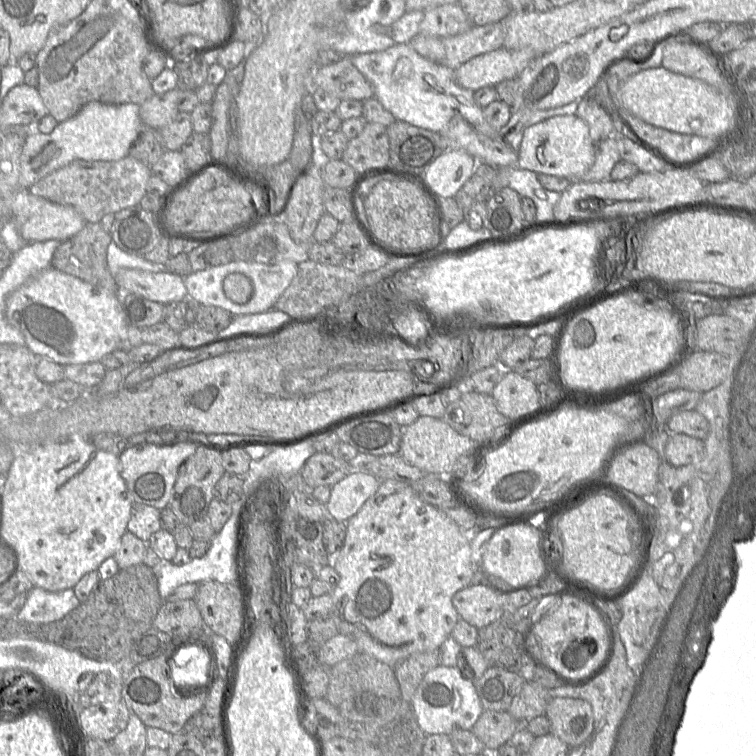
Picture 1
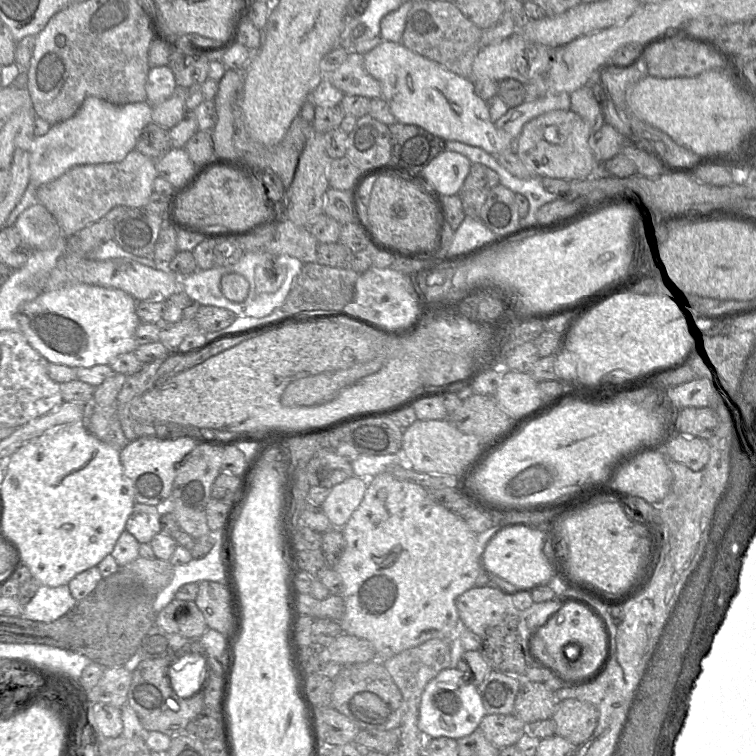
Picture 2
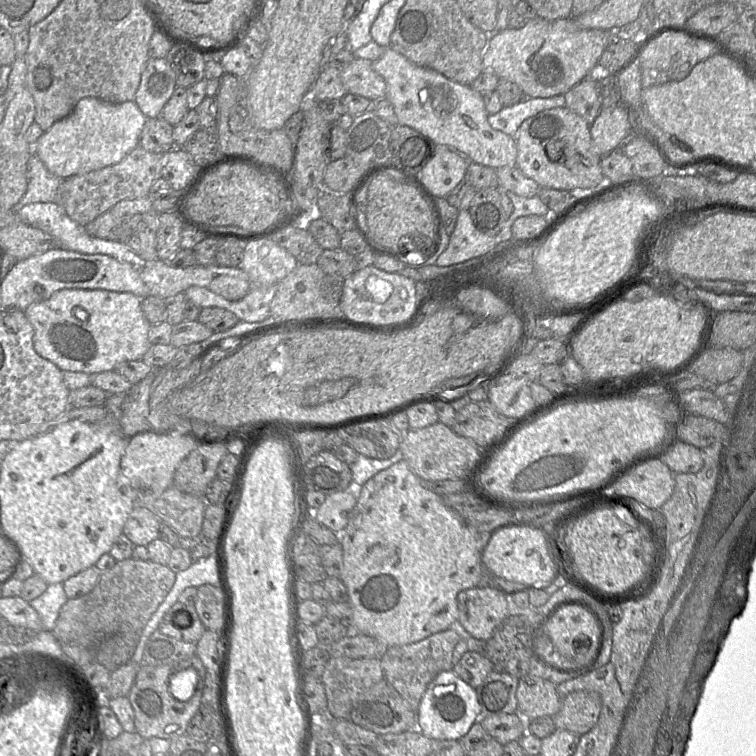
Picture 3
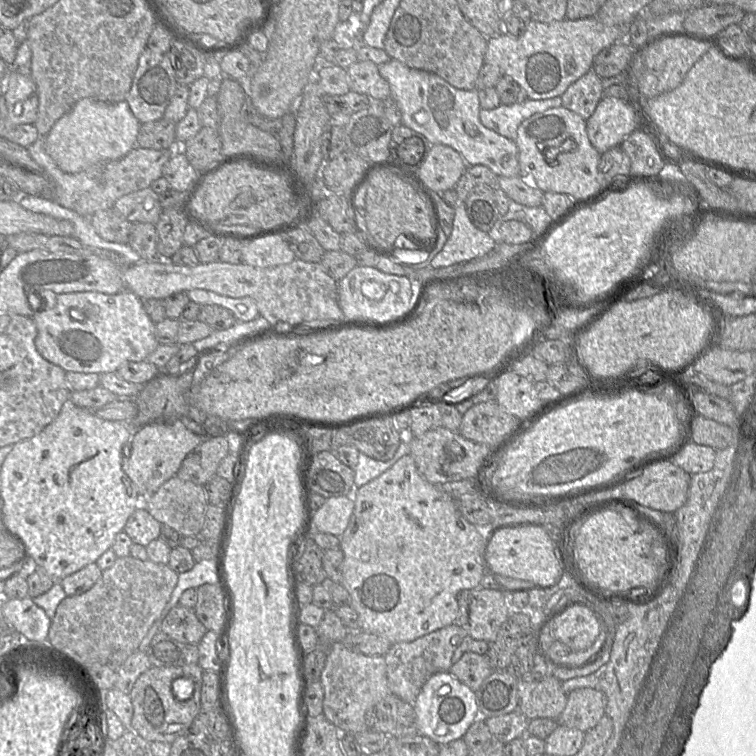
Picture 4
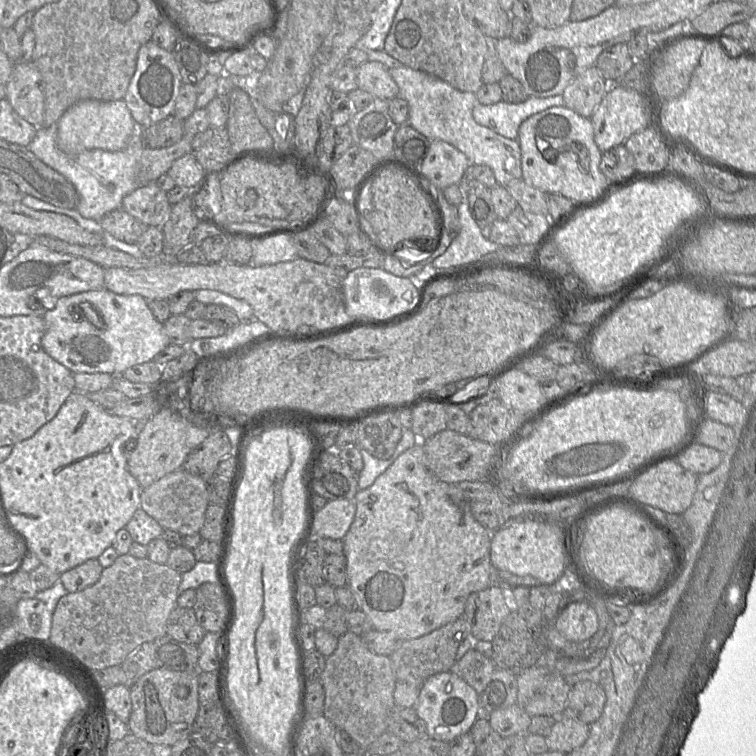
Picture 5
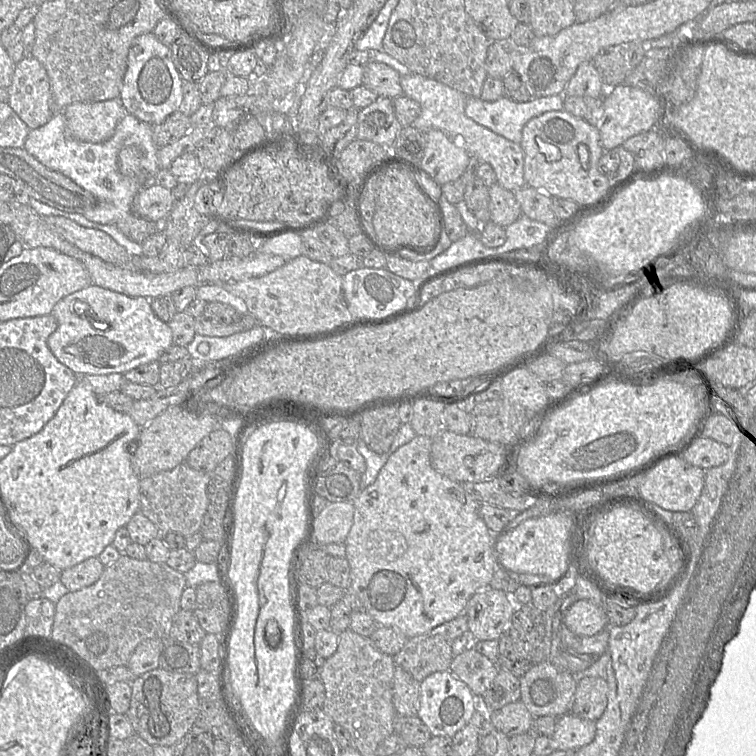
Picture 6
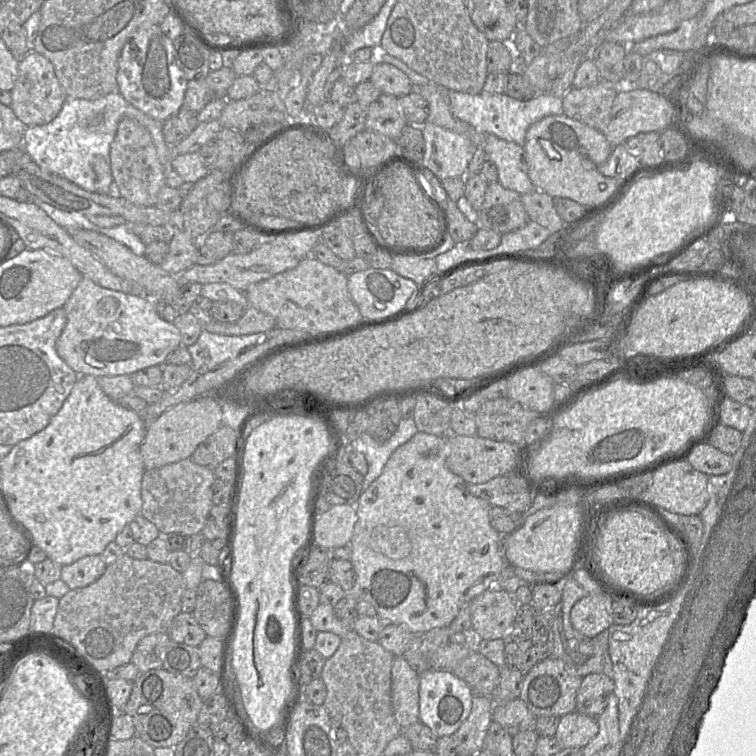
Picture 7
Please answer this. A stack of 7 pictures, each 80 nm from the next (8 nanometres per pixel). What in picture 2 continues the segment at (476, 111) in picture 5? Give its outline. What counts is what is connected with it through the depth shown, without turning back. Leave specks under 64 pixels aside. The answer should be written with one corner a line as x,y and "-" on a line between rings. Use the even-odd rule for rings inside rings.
566,92
546,95
533,101
525,100
522,104
510,107
495,122
496,127
509,133
515,140
523,126
533,118
553,110
570,109
570,95

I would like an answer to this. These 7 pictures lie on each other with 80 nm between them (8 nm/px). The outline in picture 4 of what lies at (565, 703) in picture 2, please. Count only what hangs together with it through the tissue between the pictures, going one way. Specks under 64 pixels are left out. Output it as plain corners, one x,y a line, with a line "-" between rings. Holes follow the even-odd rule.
590,687
577,688
567,694
567,703
557,719
558,723
583,732
595,726
606,707
605,694

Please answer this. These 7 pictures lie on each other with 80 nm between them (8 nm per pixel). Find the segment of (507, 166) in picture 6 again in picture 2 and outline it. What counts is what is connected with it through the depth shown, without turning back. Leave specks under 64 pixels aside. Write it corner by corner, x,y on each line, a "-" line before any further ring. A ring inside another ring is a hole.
382,41
364,54
364,66
367,72
380,82
382,98
389,104
397,122
416,125
442,139
479,147
492,155
514,150
515,139
506,131
496,127
491,120
487,101
475,93
472,79
451,72
441,64
411,51
401,42

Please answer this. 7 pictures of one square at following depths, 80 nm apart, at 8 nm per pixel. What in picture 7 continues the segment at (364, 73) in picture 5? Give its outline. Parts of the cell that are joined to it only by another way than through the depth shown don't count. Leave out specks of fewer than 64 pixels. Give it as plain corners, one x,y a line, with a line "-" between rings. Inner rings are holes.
376,61
370,81
384,94
400,97
410,93
414,85
410,78
396,66

